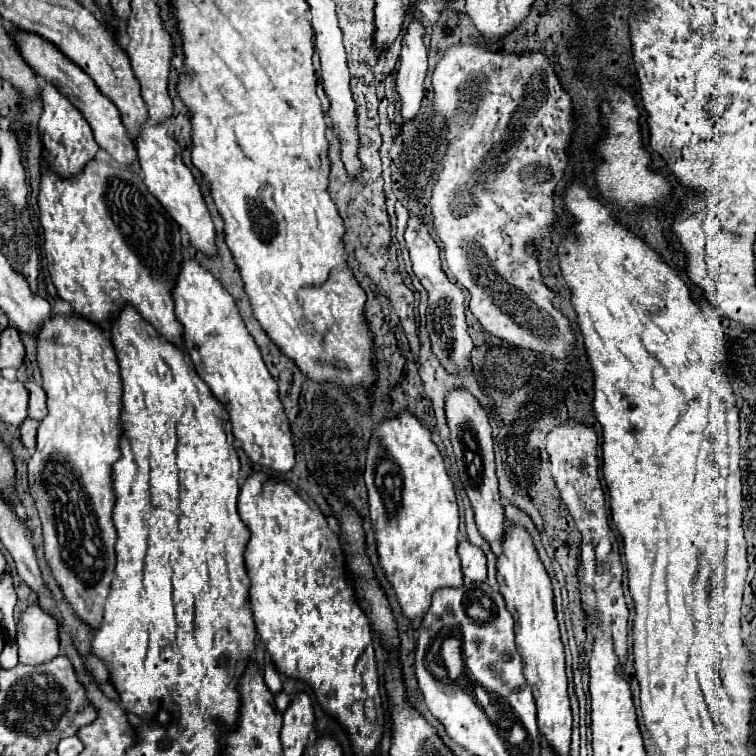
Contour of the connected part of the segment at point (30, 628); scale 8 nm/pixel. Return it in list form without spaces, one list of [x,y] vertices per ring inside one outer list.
[[[30,606],[18,620],[18,656],[22,664],[44,664],[60,654],[60,638],[56,620],[40,606]]]

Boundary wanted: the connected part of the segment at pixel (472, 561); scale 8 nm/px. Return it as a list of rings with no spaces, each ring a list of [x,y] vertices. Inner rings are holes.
[[[460,540],[458,556],[462,560],[462,572],[466,578],[470,578],[472,582],[486,580],[486,556],[478,546],[470,544],[468,540]]]

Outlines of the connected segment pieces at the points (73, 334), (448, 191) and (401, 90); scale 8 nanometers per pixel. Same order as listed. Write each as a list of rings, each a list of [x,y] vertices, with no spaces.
[[[54,314],[38,334],[36,362],[42,374],[42,388],[48,396],[48,416],[40,422],[36,452],[28,460],[30,494],[34,496],[44,528],[46,558],[56,582],[60,584],[66,600],[74,612],[98,628],[102,622],[104,602],[108,596],[114,562],[116,562],[116,528],[112,524],[112,468],[110,464],[120,458],[120,410],[122,410],[122,382],[118,360],[108,334],[90,320],[78,314]]]
[[[450,46],[446,50],[446,54],[442,56],[442,60],[438,62],[434,74],[432,74],[432,84],[434,84],[434,110],[438,114],[444,114],[444,118],[448,120],[448,152],[444,156],[444,168],[440,172],[440,180],[434,186],[432,192],[432,214],[434,214],[434,226],[436,232],[440,236],[440,240],[444,242],[444,252],[446,252],[446,262],[450,272],[454,274],[454,278],[470,292],[470,310],[472,314],[478,318],[478,322],[484,326],[486,332],[514,344],[514,346],[522,346],[522,348],[530,348],[530,350],[542,350],[546,356],[562,360],[570,356],[572,344],[574,344],[574,332],[570,328],[570,322],[566,316],[562,316],[554,306],[552,306],[552,294],[550,290],[542,284],[542,274],[538,268],[538,262],[532,254],[526,252],[526,248],[530,244],[534,244],[534,240],[538,238],[546,238],[550,236],[550,224],[554,222],[554,188],[556,182],[560,182],[564,168],[568,164],[568,156],[566,156],[566,148],[570,146],[570,134],[572,134],[572,104],[570,104],[570,96],[564,92],[564,88],[558,82],[558,76],[554,74],[552,64],[548,62],[548,58],[544,58],[540,52],[536,54],[526,54],[526,56],[504,56],[500,52],[490,52],[486,48],[480,46]]]
[[[410,20],[400,54],[400,70],[396,78],[396,88],[402,100],[402,118],[412,120],[424,96],[424,78],[428,72],[426,62],[426,46],[424,46],[424,26],[420,20]]]

